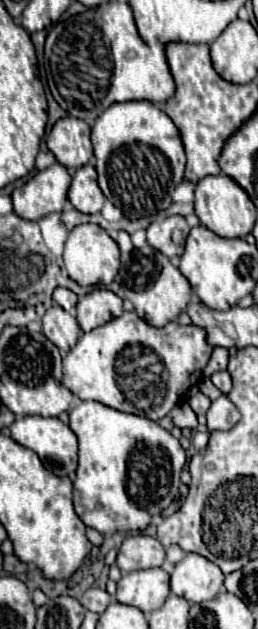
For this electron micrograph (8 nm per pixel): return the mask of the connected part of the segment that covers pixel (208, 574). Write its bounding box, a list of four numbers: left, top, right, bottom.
[170,553,224,603]

